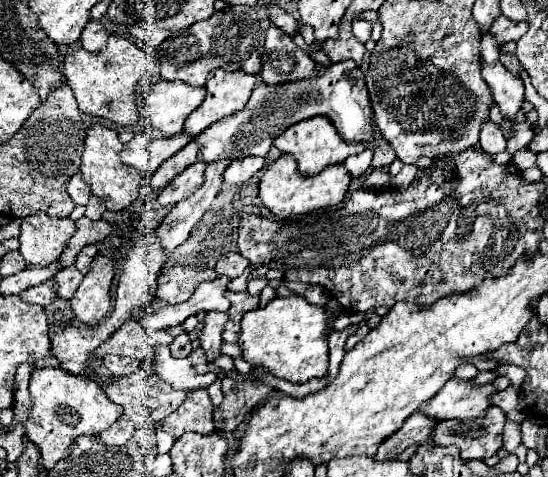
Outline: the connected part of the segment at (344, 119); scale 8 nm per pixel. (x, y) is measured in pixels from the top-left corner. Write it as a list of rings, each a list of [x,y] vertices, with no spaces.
[[[344,60],[338,64],[330,64],[322,74],[318,74],[316,78],[306,78],[302,82],[290,82],[290,84],[258,84],[246,104],[244,110],[212,124],[208,130],[204,130],[204,134],[196,136],[188,146],[184,146],[180,152],[176,152],[172,158],[168,158],[158,172],[150,178],[150,186],[152,188],[160,188],[166,186],[168,182],[172,182],[172,178],[176,178],[176,174],[184,172],[188,166],[192,166],[194,162],[216,162],[216,160],[236,160],[236,158],[244,158],[244,156],[266,156],[274,138],[280,136],[288,126],[312,118],[312,116],[326,116],[332,120],[332,124],[336,126],[336,130],[340,132],[340,136],[346,142],[354,142],[354,144],[362,144],[362,142],[372,142],[374,140],[374,110],[370,106],[370,98],[368,98],[368,88],[364,82],[364,72],[360,70],[360,66],[356,66],[356,62],[352,60]]]

